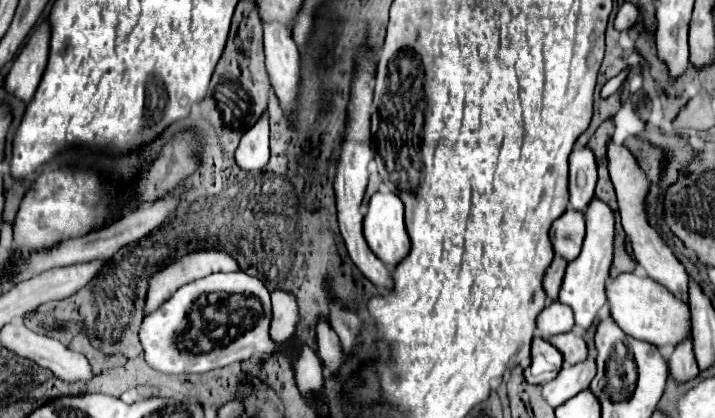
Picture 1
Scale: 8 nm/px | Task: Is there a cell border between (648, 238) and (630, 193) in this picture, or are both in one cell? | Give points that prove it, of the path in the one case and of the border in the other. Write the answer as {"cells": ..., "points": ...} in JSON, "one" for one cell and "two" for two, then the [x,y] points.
{"cells":"one","points":[[632,216]]}

